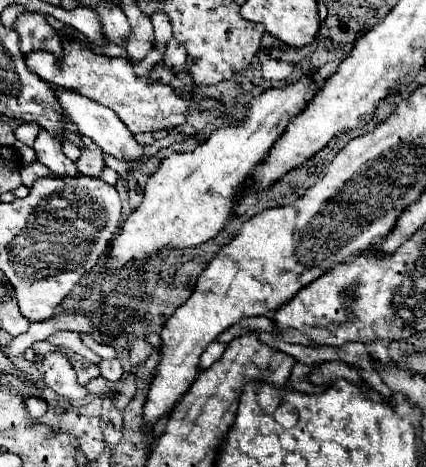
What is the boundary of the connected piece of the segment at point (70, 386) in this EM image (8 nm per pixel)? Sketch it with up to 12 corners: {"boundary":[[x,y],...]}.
{"boundary":[[61,353],[45,355],[45,383],[57,395],[79,401],[89,395]]}

